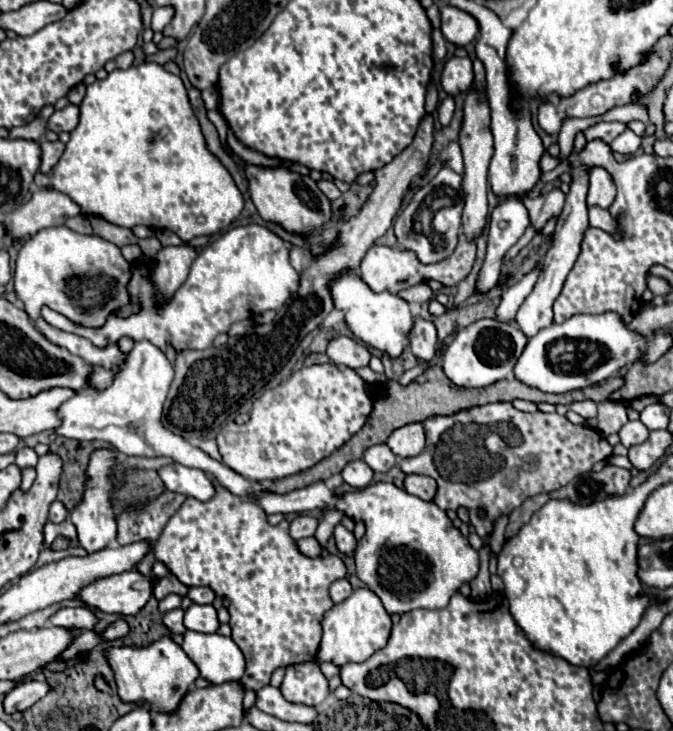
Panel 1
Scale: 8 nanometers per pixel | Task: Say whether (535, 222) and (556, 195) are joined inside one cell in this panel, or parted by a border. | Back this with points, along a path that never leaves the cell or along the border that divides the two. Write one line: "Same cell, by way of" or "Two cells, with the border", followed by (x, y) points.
Same cell, by way of (556, 198)

